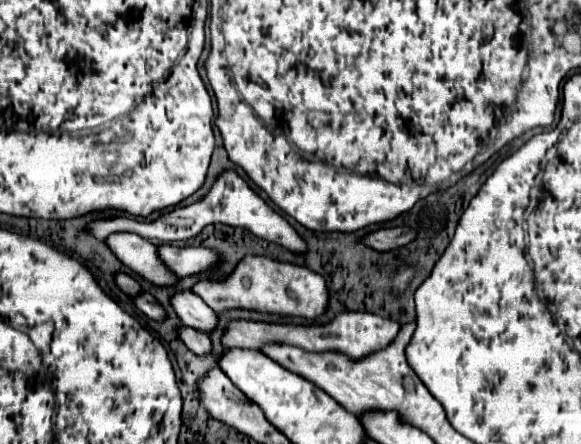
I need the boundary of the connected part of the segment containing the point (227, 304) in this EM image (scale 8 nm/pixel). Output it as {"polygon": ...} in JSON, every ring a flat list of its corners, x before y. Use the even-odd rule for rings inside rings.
{"polygon":[[244,256,234,272,224,280,202,278,192,286,192,292,198,294,214,312,226,308,250,308,258,312,276,312,282,316,304,316,308,320,318,318,326,310,328,302,328,290,322,276,304,266,276,262,262,256]]}

